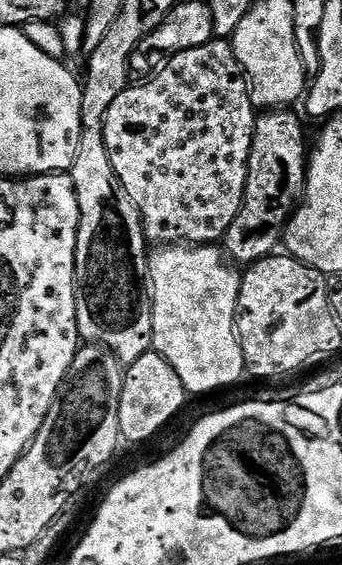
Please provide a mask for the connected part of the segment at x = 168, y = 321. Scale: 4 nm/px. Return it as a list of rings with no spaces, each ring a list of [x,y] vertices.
[[[156,248],[147,262],[145,281],[151,295],[153,315],[151,343],[154,352],[162,355],[173,367],[173,371],[181,375],[181,383],[187,388],[188,394],[215,393],[218,389],[227,389],[230,385],[237,384],[242,377],[245,377],[243,352],[239,346],[239,334],[235,332],[235,314],[239,312],[241,273],[238,268],[228,264],[218,248]]]

